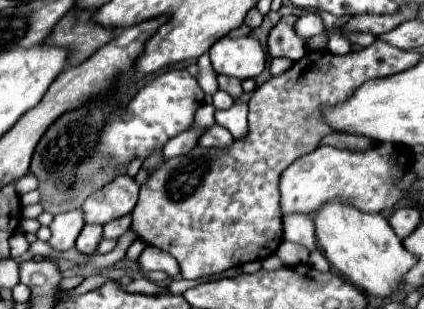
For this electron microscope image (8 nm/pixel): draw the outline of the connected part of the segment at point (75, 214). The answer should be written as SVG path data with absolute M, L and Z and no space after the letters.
M80 209L58 213L58 215L54 215L54 221L50 223L52 237L48 243L56 251L68 251L74 247L74 241L80 235L82 227L84 227L84 219L82 219Z

